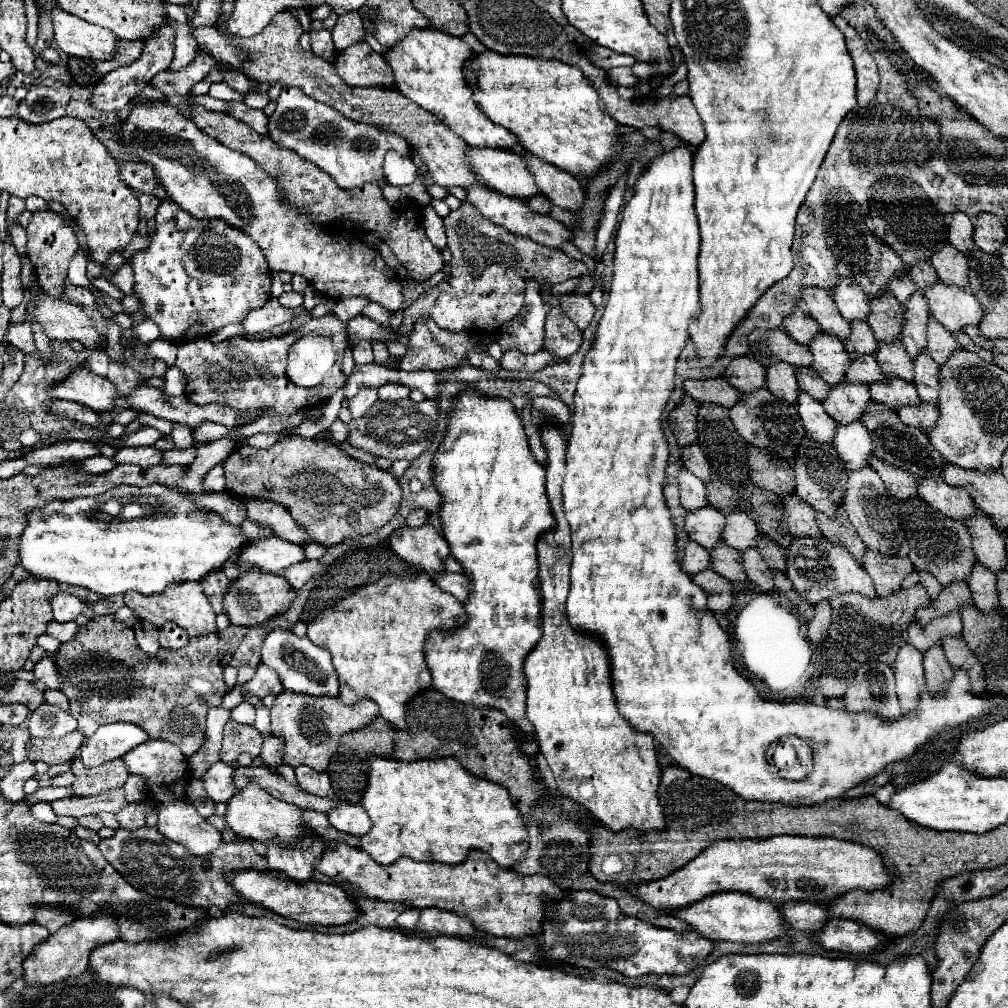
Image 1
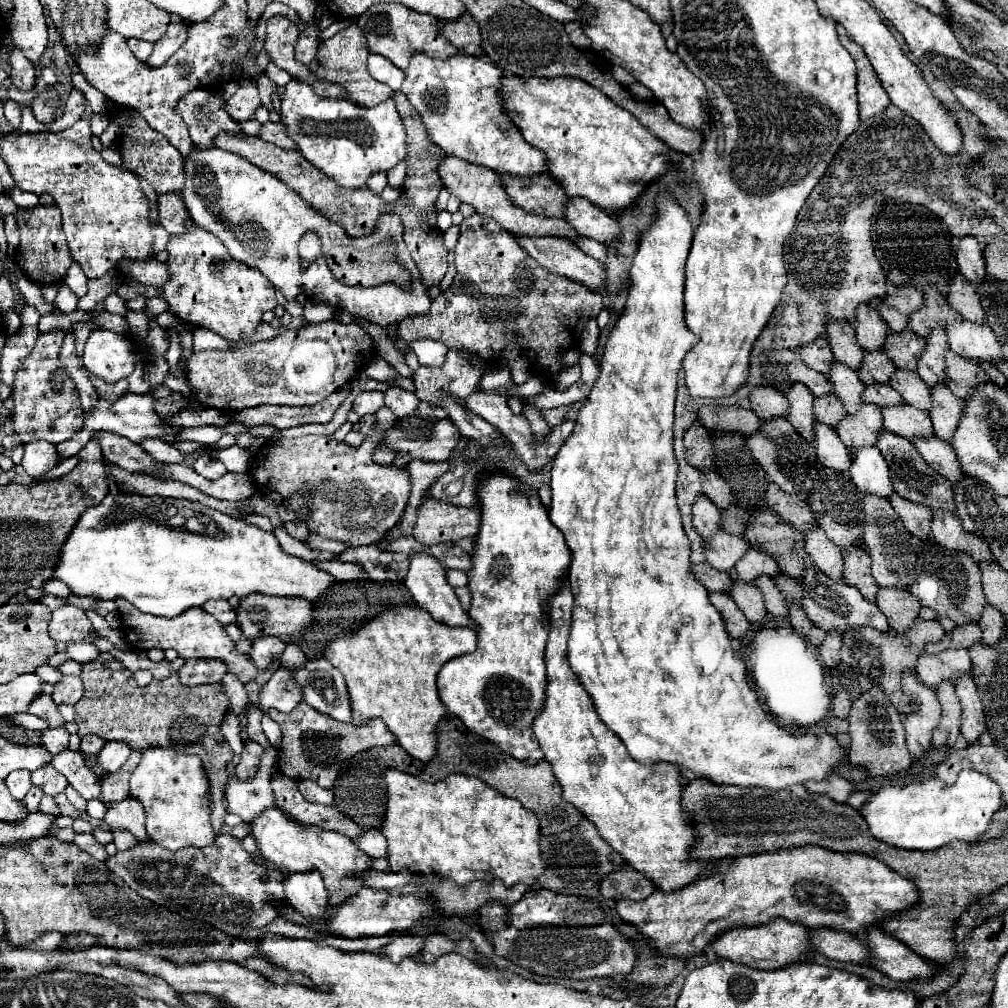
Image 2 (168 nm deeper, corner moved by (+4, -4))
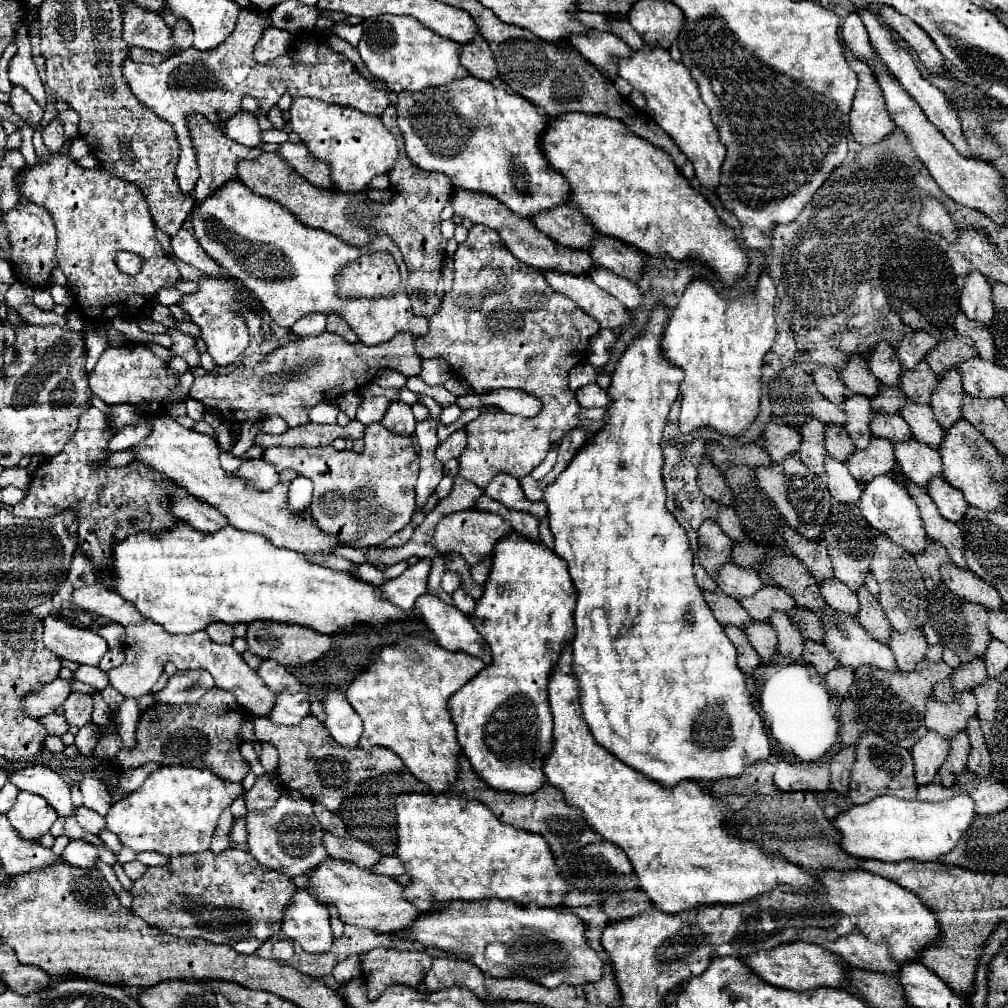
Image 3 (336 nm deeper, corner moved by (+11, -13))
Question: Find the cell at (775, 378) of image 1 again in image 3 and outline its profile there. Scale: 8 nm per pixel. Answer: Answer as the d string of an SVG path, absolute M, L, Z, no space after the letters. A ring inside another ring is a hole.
M808 419L806 425L800 431L802 443L798 457L800 461L816 475L824 475L824 459L826 459L826 449L824 449L824 423L818 419Z

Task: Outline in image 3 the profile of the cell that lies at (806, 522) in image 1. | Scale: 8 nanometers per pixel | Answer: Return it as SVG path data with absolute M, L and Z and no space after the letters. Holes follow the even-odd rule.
M838 579L824 581L824 583L820 583L820 593L834 611L848 613L852 619L856 619L856 613L860 611L860 605L856 601L856 593L850 591L844 583L840 583Z

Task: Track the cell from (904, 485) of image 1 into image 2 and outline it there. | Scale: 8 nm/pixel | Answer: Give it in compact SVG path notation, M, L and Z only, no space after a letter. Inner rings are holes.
M893 492L889 496L891 506L895 508L897 516L903 520L905 528L917 536L917 538L927 538L931 534L931 508L923 508L923 504L911 504L911 500L899 496L897 492Z

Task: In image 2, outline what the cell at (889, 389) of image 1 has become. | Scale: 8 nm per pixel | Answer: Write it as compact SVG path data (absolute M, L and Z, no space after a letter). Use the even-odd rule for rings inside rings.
M895 404L895 408L881 408L883 424L887 430L913 440L915 436L931 436L933 426L929 414L915 408L913 404Z

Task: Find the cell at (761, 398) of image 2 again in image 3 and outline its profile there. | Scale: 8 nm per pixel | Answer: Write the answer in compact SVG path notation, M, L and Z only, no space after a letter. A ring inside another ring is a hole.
M776 421L768 423L768 429L764 433L762 447L768 451L774 463L782 465L788 455L796 455L800 445L800 433L794 431L788 425L780 425Z

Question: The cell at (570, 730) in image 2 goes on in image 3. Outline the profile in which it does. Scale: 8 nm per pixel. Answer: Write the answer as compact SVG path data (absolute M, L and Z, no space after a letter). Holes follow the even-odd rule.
M570 645L564 647L560 661L550 677L548 695L550 695L552 715L554 715L554 749L548 755L548 761L544 761L544 773L548 781L564 793L568 805L580 807L584 811L584 819L588 821L590 827L594 827L606 841L626 851L640 879L642 891L652 899L656 909L674 915L702 905L738 905L752 899L754 895L772 891L776 885L790 885L796 889L808 887L812 891L822 893L822 887L818 885L816 875L786 861L780 853L768 853L758 843L744 841L728 833L724 827L726 803L714 799L710 791L702 789L700 783L682 781L676 787L664 787L664 785L660 787L656 781L624 765L610 751L598 745L582 715L582 707L578 699L578 683L572 677Z

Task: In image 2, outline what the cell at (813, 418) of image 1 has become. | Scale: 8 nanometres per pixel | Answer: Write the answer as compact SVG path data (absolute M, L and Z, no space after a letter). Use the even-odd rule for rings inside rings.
M815 422L815 448L821 464L845 472L851 464L851 454L847 446L839 440L835 428L827 428L827 424Z

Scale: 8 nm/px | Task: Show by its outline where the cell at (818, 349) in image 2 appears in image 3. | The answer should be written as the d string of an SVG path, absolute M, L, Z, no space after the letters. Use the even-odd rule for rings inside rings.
M818 369L812 377L814 377L814 383L816 383L816 389L824 397L828 397L828 401L832 401L834 405L840 405L842 401L848 399L850 391L842 383L842 379L838 377L838 371L834 371L834 369Z

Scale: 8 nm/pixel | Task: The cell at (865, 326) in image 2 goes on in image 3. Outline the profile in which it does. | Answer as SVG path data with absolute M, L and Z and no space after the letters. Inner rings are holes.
M880 341L880 345L874 349L874 353L868 359L868 367L882 385L898 385L902 363L892 345Z

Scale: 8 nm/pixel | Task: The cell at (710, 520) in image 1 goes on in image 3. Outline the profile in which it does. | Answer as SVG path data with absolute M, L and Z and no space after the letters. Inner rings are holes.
M726 563L714 579L718 583L718 589L734 599L752 597L752 593L758 593L764 587L758 573L738 567L736 563Z

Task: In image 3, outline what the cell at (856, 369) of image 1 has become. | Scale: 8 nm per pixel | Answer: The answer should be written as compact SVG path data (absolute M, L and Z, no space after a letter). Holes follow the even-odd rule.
M876 413L872 419L872 433L876 437L884 437L890 441L908 441L912 439L912 431L900 415L884 415Z

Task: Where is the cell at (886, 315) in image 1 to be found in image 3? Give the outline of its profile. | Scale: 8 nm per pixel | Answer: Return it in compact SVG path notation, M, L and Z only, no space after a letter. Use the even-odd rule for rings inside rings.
M922 361L916 369L902 371L900 377L900 389L906 393L906 397L914 403L930 405L928 397L932 395L932 385L936 385L936 375L932 369L928 369L928 363Z

